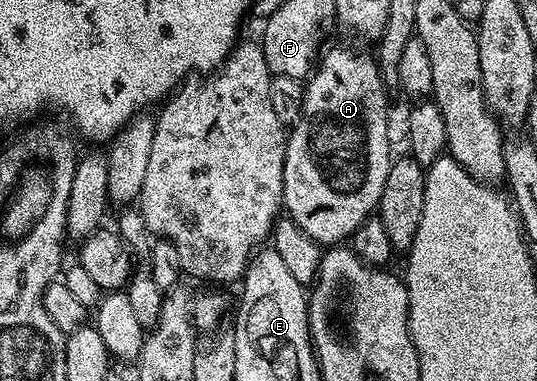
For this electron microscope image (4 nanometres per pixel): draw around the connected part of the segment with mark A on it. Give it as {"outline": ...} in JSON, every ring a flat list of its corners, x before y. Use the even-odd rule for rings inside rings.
{"outline":[[333,45,320,54,319,60,311,74,304,82,304,97,301,105,301,118,288,130,285,138,285,158,283,159,283,202,284,212,288,220,294,221,312,241,322,247,333,247,344,239,352,238,353,232,365,222,368,217,374,216,380,203,383,185,387,180,387,173,391,164,389,157,389,97,387,86,381,78,381,67,372,52,360,53,357,49,348,49,345,45]]}

